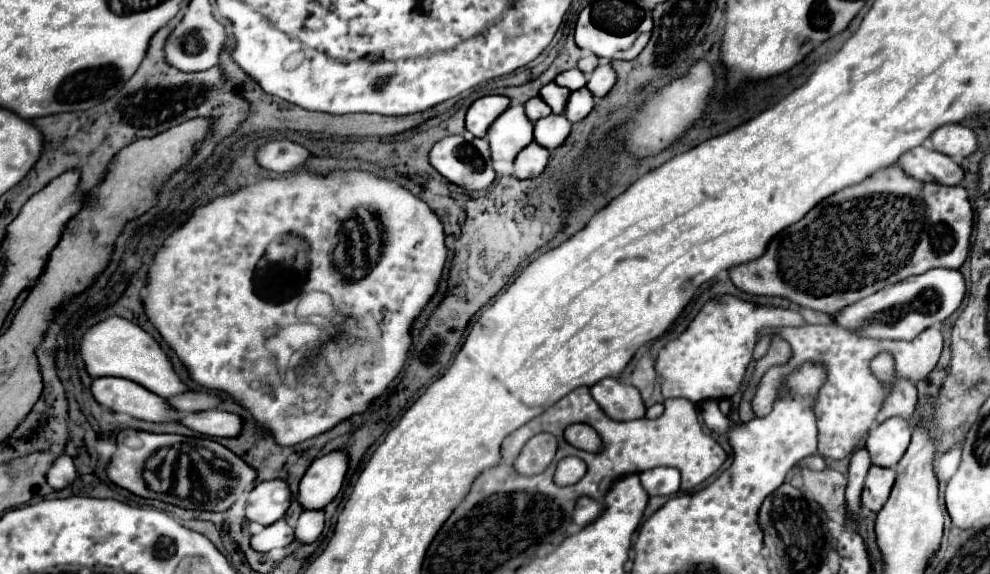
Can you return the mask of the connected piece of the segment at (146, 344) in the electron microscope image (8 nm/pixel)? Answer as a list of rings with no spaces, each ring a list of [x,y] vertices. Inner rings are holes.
[[[107,317],[91,325],[79,343],[79,353],[91,377],[103,377],[103,375],[125,377],[143,385],[145,389],[153,391],[163,399],[187,391],[187,387],[173,373],[173,365],[157,345],[157,341],[149,333],[145,333],[139,325],[123,317]],[[167,387],[175,387],[175,389],[167,389]]]

